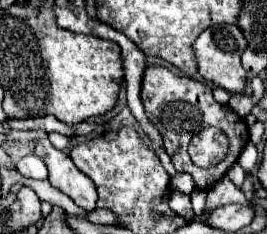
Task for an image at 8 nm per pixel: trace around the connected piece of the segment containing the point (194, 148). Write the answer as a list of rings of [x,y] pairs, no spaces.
[[[205,127],[189,143],[191,161],[199,167],[213,167],[227,155],[227,135],[219,127]]]

